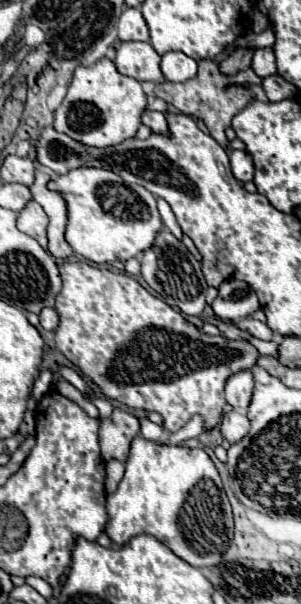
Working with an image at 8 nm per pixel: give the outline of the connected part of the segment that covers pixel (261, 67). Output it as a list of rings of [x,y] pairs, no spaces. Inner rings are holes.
[[[274,47],[258,49],[252,57],[252,69],[258,77],[266,77],[276,73],[276,61],[274,61]]]

